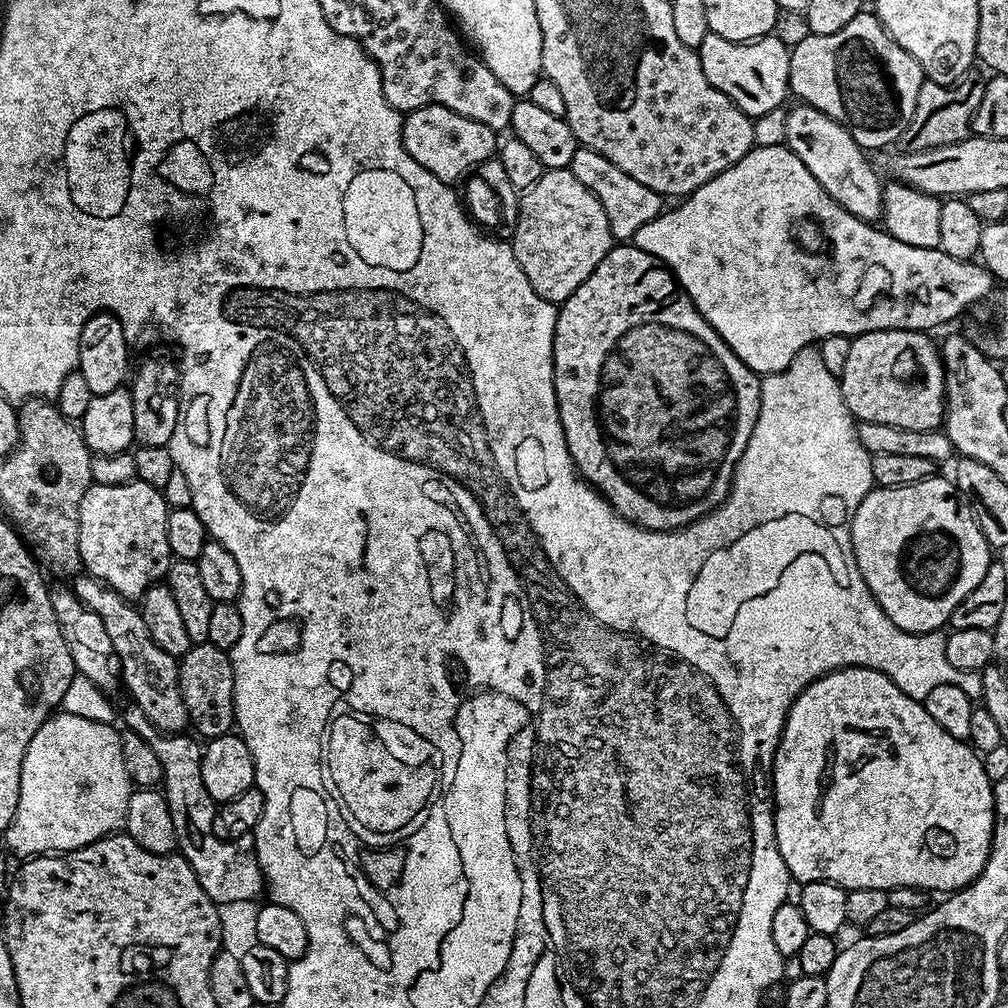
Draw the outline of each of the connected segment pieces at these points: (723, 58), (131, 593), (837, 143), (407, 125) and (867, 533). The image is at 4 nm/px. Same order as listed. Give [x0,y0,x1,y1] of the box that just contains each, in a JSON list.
[[698,32,790,118],[78,479,174,601],[786,102,884,222],[402,104,498,186],[852,474,994,632]]

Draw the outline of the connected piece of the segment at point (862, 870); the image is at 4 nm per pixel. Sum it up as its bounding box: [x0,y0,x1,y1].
[770,668,994,894]

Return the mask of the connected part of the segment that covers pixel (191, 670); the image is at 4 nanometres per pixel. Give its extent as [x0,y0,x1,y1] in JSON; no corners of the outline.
[179,643,236,738]

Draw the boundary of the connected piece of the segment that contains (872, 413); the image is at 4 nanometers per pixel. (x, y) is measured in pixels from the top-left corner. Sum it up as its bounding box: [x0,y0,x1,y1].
[838,330,946,432]

